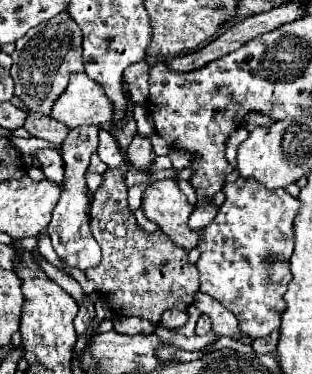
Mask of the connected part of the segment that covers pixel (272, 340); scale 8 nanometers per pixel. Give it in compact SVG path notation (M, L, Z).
M274 331L272 335L268 337L262 337L262 339L254 339L252 341L252 347L258 355L266 355L266 353L274 353L274 347L278 345L278 331Z

